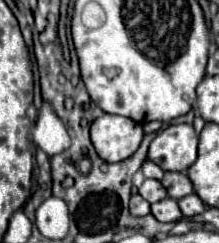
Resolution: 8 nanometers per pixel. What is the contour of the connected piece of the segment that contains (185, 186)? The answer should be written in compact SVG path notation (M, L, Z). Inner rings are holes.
M167 171L161 183L165 185L169 197L173 197L173 199L181 199L181 197L193 193L193 183L191 183L191 179L187 177L187 173Z

